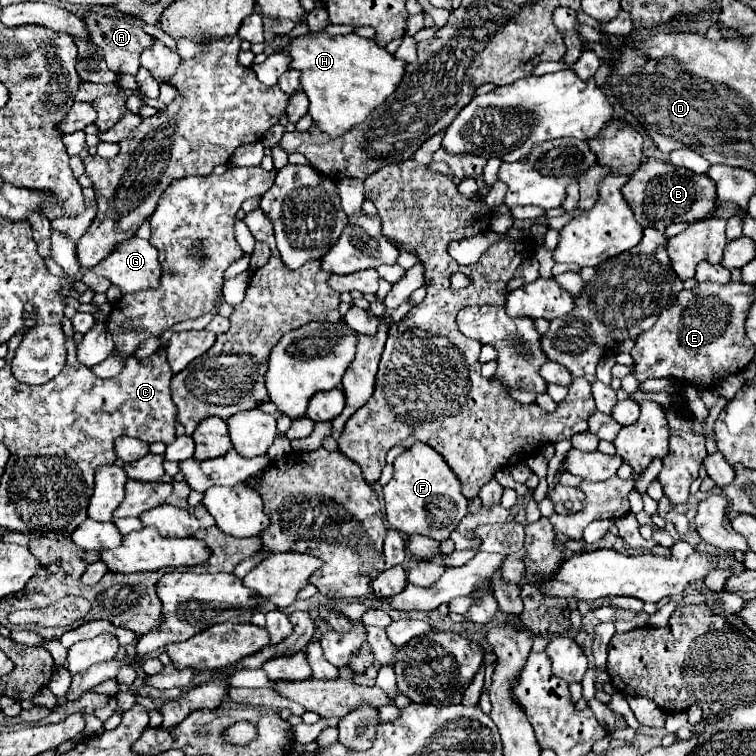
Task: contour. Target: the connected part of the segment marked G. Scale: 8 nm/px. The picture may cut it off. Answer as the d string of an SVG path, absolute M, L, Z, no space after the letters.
M128 238L116 250L92 268L98 276L108 278L122 294L136 294L140 290L154 290L160 284L158 250L140 238Z

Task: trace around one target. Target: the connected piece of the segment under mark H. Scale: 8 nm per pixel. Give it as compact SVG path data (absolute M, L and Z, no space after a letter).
M326 32L306 34L294 38L290 44L290 68L302 72L302 90L306 92L310 106L308 116L330 138L340 138L352 126L362 124L376 106L382 106L386 98L400 86L406 70L406 62L394 54L376 46L374 40L358 34L328 36Z

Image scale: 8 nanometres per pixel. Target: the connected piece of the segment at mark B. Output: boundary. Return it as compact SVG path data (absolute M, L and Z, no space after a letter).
M648 158L622 186L622 194L630 206L634 206L634 216L638 224L664 230L676 222L696 222L710 216L716 210L716 186L708 176L690 174L684 168L676 168L668 162Z

